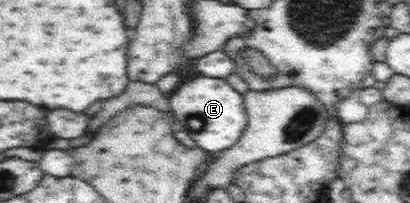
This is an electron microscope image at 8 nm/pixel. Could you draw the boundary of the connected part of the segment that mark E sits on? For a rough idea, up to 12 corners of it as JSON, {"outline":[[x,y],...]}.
{"outline":[[223,79],[180,81],[168,94],[178,128],[211,154],[246,120]]}

